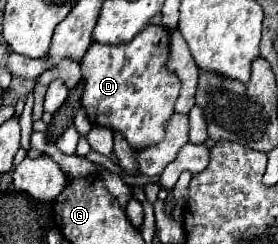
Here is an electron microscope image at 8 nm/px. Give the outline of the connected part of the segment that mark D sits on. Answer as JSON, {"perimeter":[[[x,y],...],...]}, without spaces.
{"perimeter":[[[146,26],[128,44],[92,44],[80,64],[86,82],[82,106],[90,122],[124,134],[132,148],[144,148],[162,140],[164,124],[174,114],[174,102],[180,92],[180,80],[166,68],[168,48],[170,38],[162,26]]]}

